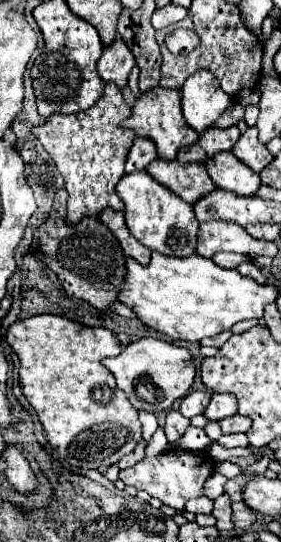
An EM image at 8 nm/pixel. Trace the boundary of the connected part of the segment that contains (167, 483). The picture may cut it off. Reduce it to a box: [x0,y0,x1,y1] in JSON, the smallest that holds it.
[120,451,212,509]

